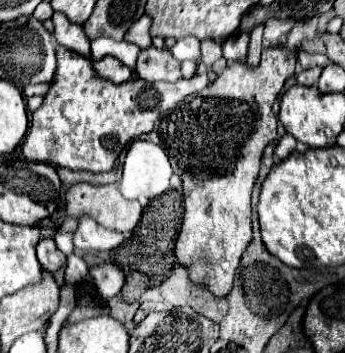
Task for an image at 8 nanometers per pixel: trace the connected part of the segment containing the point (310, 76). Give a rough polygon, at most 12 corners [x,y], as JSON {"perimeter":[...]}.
{"perimeter":[[321,67],[299,71],[295,75],[299,85],[317,85]]}

